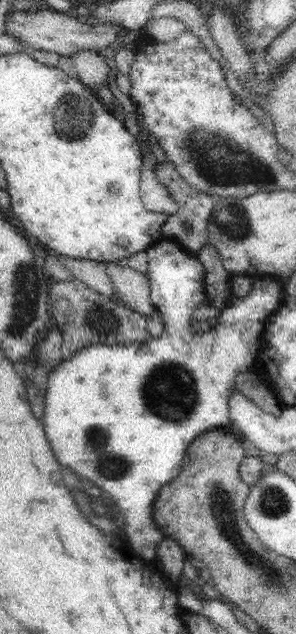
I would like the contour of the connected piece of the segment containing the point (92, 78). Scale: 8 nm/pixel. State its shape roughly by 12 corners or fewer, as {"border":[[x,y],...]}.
{"border":[[100,53],[71,55],[77,80],[93,94],[107,84],[111,67]]}

